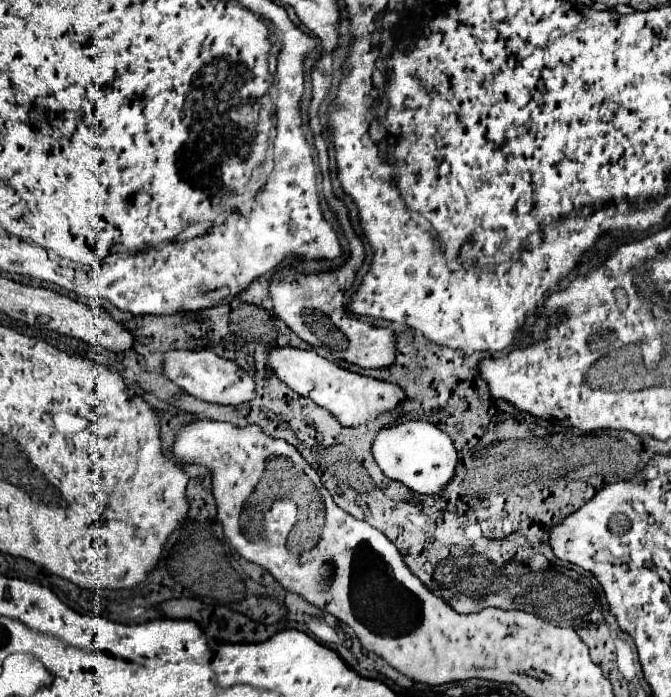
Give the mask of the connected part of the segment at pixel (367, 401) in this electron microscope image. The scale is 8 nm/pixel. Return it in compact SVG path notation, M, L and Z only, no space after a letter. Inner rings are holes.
M273 347L267 351L267 359L269 359L269 369L277 375L281 383L297 391L301 397L307 397L319 407L327 409L345 427L365 425L383 411L393 409L403 399L403 391L397 385L347 371L337 363L319 357L313 349L303 351L295 347Z

